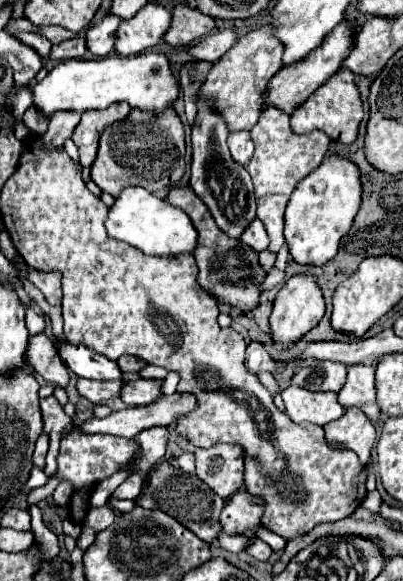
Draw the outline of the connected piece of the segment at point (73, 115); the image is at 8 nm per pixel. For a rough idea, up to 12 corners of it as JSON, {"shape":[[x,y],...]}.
{"shape":[[55,111],[43,135],[47,147],[63,147],[81,119],[79,111]]}

